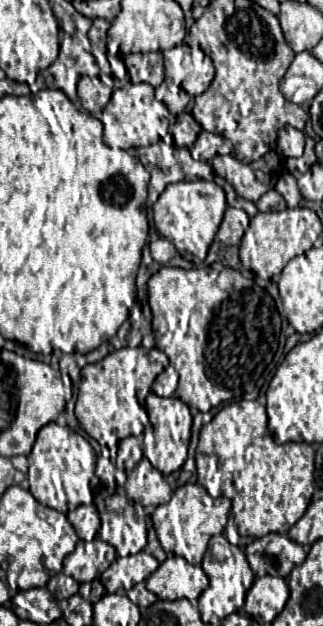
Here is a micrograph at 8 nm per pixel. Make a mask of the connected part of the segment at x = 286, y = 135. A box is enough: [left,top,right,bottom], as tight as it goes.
[278,127,304,157]

